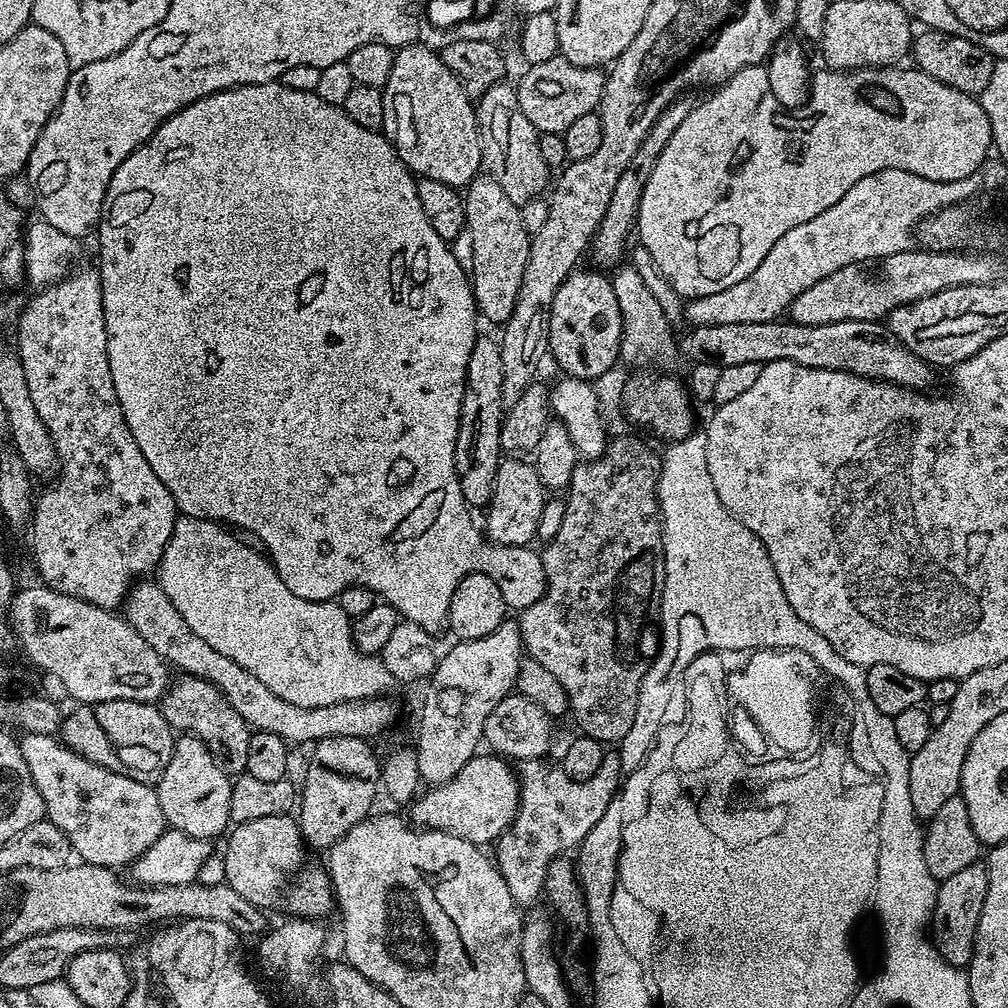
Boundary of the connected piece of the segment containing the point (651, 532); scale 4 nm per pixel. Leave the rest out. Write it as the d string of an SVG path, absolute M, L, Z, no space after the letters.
M620 436L613 444L611 441L605 447L603 456L588 458L577 463L566 489L562 526L558 529L558 534L554 534L554 538L543 545L544 548L540 552L548 585L542 598L534 602L534 606L523 609L518 617L520 636L524 639L527 655L544 666L546 670L550 670L550 673L561 682L562 688L566 690L566 698L569 699L570 716L576 719L576 724L580 727L579 731L585 736L599 740L605 746L619 745L620 740L626 738L630 726L634 726L634 710L638 710L638 690L660 646L658 609L660 595L664 593L664 531L660 525L660 502L656 499L656 482L661 459L659 451L652 452L651 446L643 444L638 437Z

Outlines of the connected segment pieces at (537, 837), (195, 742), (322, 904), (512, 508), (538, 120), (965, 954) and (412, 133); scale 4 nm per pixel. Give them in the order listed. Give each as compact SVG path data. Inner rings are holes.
M616 754L605 755L598 774L586 782L574 782L574 778L566 775L559 763L548 762L541 758L526 760L519 765L520 809L512 825L494 844L494 863L510 890L510 898L514 898L516 905L524 910L545 895L544 883L550 862L562 854L579 849L590 830L598 826L622 780L620 758ZM604 783L608 783L605 788Z
M181 735L170 762L166 762L164 771L154 784L167 827L190 834L190 838L202 838L209 842L215 841L215 836L223 837L230 828L232 783L228 773L221 770L220 763L199 738Z
M291 815L259 818L245 824L237 824L227 833L227 840L228 845L222 849L226 864L226 882L234 890L238 890L238 894L242 894L242 898L246 898L246 902L254 902L258 907L268 910L271 909L271 904L278 903L284 896L285 906L292 911L289 913L296 918L324 918L320 916L326 915L330 910L333 911L332 879L328 877L327 871L320 867L304 868L300 872L300 867L304 864L306 845L304 836L300 833L299 823Z
M508 454L501 459L494 478L492 499L486 505L487 539L505 548L522 548L531 545L537 539L538 518L542 518L544 509L546 489L542 478L538 478L535 463L528 461L527 464L524 460L527 459L516 454Z
M565 56L550 58L550 62L538 62L523 69L520 81L514 87L518 94L518 104L522 114L530 118L537 132L562 134L582 114L596 112L600 99L604 97L605 73L600 68L583 68L574 66Z
M977 862L958 870L958 874L950 874L950 878L939 881L936 890L936 905L932 907L930 921L930 939L936 947L936 953L950 966L967 969L972 961L972 951L976 945L976 927L982 914L982 906L986 902L986 886L988 885L988 869Z
M421 42L403 45L396 52L394 66L390 69L390 78L382 91L384 93L384 127L382 132L383 135L387 136L393 150L398 154L400 161L407 166L409 172L415 174L417 177L425 176L426 178L434 178L438 182L446 182L446 186L457 190L467 189L468 183L476 176L481 175L484 155L480 149L480 128L476 125L476 109L474 107L473 97L467 96L464 93L462 86L458 82L458 78L446 66L443 55L437 49L428 48L427 45Z

